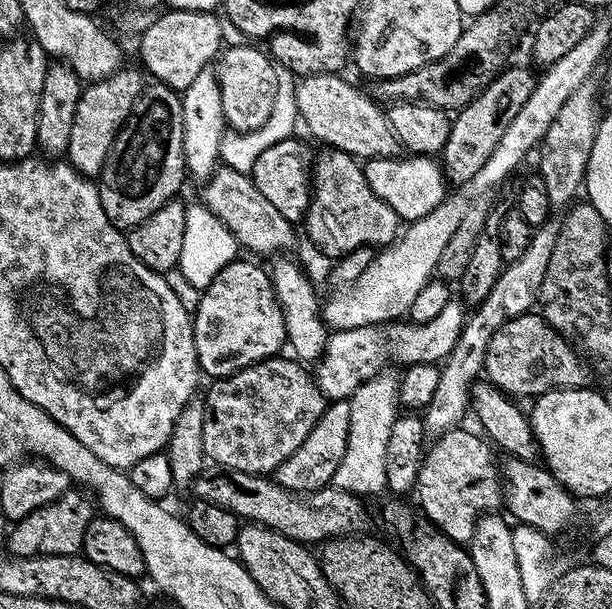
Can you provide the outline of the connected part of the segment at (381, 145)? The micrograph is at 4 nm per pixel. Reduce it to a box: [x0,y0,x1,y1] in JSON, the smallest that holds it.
[296,73,402,160]

